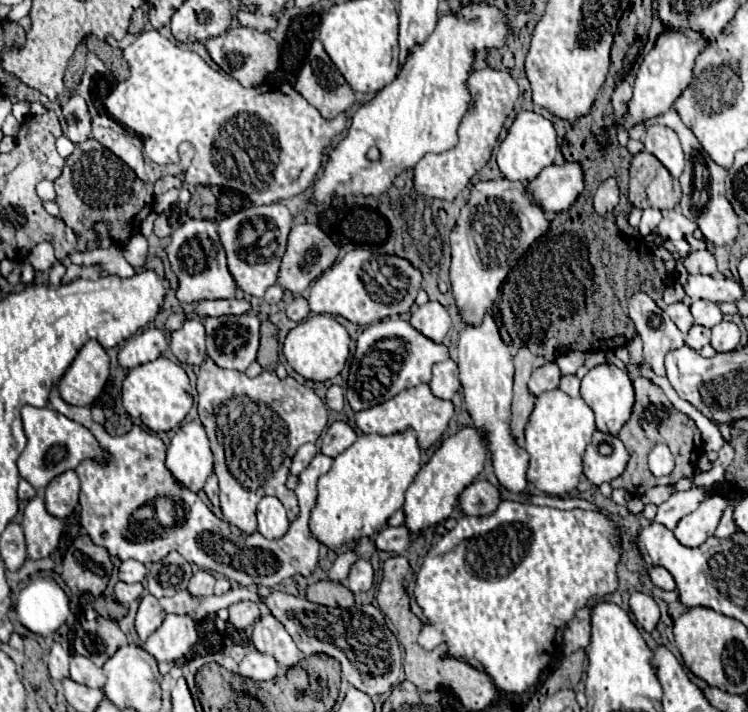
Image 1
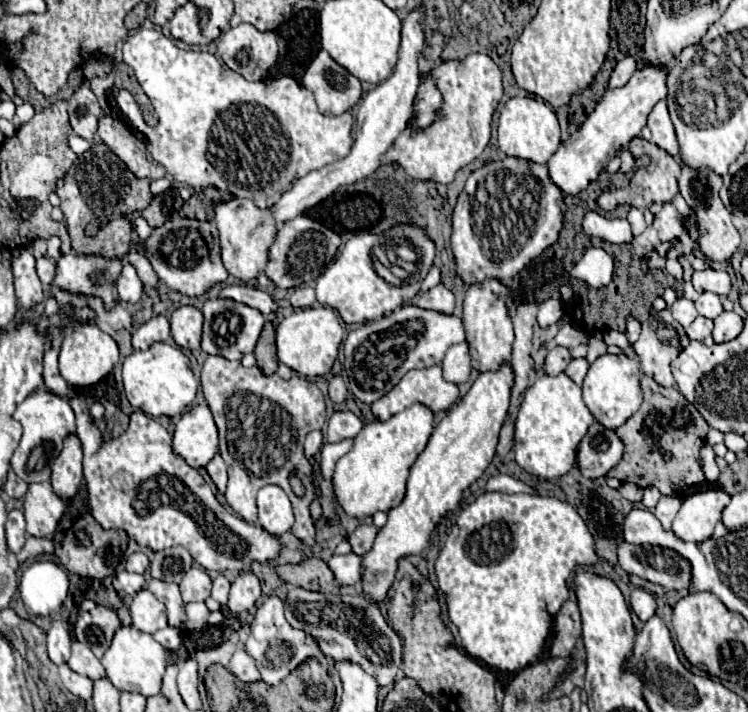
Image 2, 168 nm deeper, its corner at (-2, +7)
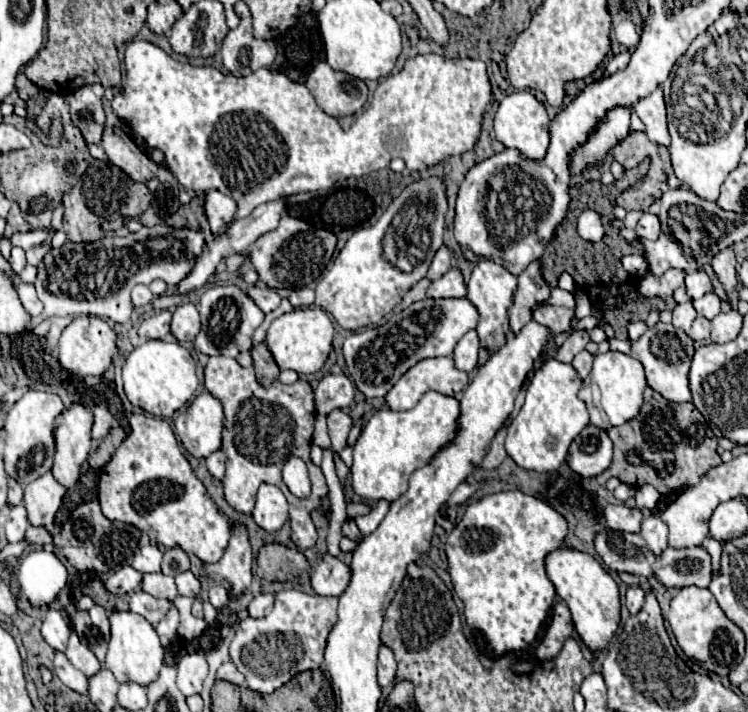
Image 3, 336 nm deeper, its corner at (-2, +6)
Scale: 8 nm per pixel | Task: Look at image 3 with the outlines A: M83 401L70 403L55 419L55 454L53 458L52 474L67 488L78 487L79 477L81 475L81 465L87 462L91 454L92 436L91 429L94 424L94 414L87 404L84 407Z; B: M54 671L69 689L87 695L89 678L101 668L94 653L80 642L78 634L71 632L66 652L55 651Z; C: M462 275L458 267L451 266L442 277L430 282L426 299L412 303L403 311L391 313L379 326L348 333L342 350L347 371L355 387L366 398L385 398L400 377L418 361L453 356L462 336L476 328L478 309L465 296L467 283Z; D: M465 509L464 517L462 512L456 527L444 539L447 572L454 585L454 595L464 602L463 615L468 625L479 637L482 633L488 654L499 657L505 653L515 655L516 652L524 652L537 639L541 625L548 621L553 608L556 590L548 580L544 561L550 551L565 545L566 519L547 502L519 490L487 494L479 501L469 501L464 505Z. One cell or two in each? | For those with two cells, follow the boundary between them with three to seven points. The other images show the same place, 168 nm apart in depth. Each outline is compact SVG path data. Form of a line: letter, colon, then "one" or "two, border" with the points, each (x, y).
A: one
B: two, border (65, 652), (65, 656), (69, 661), (89, 677)
C: two, border (465, 296), (446, 297), (427, 298)
D: one

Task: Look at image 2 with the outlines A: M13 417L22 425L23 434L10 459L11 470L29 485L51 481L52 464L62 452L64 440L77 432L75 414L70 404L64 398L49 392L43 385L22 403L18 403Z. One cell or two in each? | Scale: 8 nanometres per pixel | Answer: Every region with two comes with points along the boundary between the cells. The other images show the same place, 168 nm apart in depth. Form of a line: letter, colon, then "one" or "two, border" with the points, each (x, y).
A: one

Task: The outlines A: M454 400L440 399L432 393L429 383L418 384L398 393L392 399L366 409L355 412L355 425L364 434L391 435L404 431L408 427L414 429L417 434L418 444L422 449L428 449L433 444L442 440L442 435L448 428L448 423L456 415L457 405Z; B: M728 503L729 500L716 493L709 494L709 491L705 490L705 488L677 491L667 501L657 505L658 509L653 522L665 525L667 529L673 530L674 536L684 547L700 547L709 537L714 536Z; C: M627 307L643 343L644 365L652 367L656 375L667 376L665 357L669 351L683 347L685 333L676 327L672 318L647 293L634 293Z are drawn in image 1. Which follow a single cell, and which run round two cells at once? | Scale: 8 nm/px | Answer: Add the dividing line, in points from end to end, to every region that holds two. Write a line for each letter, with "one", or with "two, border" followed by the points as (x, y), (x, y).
A: one
B: two, border (708, 493), (694, 510), (686, 514), (675, 525), (673, 530)
C: one

